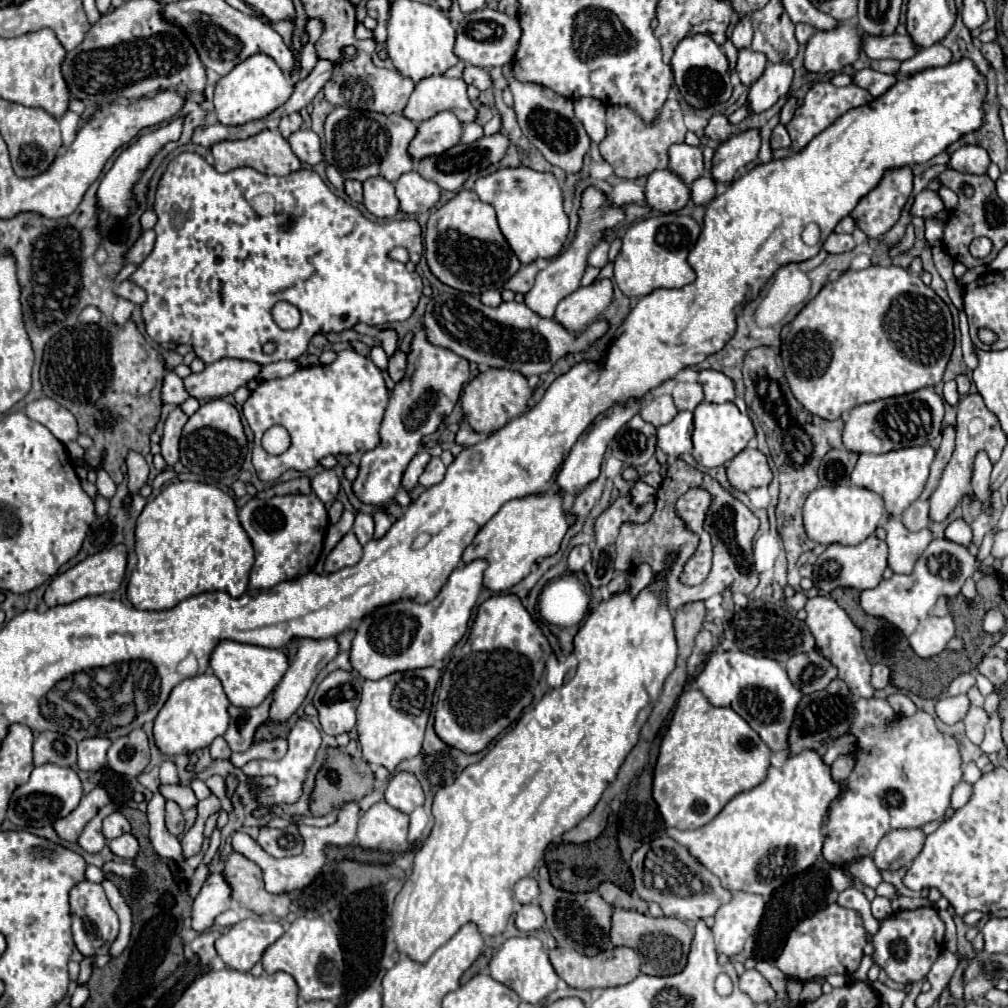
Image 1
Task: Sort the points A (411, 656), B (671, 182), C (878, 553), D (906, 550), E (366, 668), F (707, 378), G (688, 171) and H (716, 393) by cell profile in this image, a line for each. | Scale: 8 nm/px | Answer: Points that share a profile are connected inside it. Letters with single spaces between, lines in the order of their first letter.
A E
B
C
D
F H
G

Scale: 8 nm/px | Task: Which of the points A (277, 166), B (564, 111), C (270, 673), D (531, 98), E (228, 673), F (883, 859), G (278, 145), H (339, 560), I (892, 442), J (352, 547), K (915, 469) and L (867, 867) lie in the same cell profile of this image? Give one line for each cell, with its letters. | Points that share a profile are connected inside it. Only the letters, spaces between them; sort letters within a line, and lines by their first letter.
A G
B D
C E
F
H J
I
K
L

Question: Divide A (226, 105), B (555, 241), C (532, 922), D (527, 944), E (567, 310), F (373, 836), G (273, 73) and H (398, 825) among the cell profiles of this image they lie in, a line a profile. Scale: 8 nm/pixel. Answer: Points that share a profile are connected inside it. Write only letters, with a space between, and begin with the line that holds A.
A G
B
C
D
E
F H

